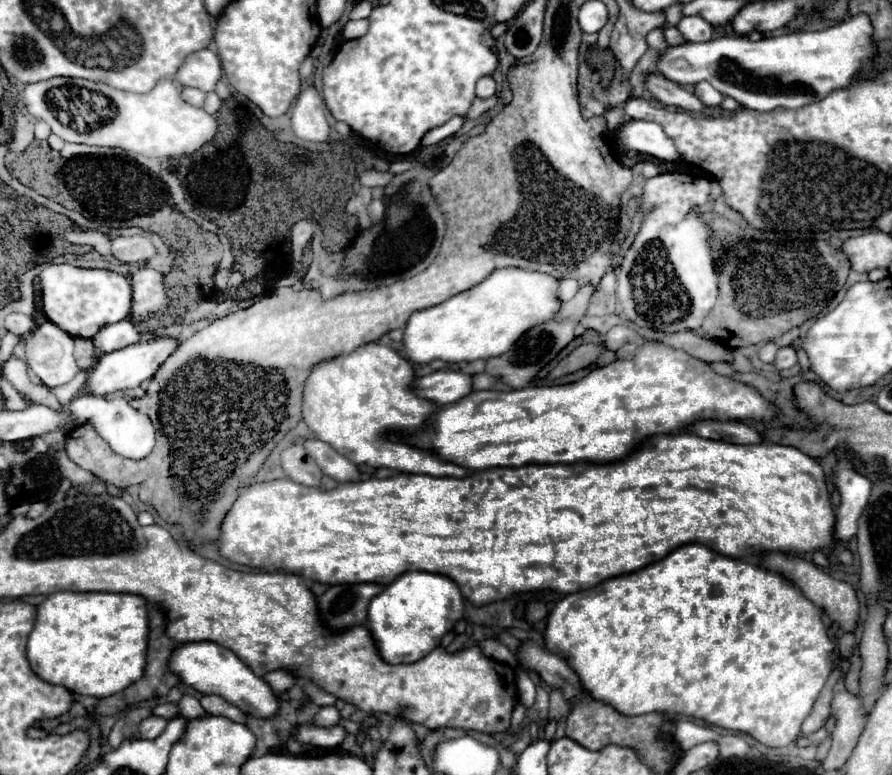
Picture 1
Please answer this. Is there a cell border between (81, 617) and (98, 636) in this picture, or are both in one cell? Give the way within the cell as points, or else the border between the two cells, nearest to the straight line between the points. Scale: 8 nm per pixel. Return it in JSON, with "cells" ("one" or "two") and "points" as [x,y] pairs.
{"cells":"one","points":[[98,610],[100,625],[86,630]]}

